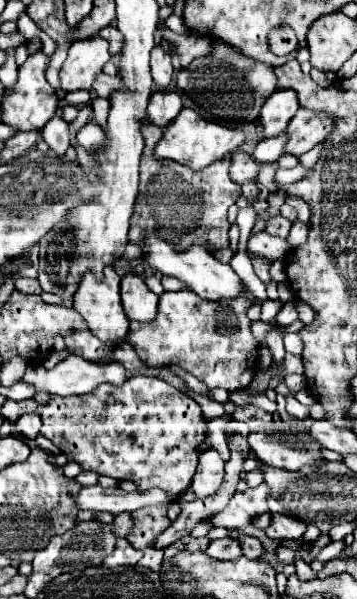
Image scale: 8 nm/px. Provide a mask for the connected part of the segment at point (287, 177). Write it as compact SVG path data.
M298 163L296 167L292 167L292 169L278 169L276 171L276 177L274 177L274 181L276 183L294 183L294 181L300 181L302 177L308 177L312 173L312 167L304 167L302 163Z

